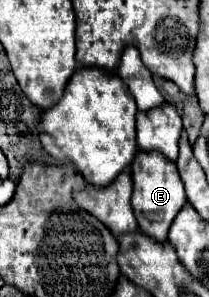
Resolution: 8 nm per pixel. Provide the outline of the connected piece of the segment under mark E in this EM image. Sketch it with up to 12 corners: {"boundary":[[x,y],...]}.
{"boundary":[[139,151],[131,205],[139,231],[167,241],[187,203],[175,163]]}

